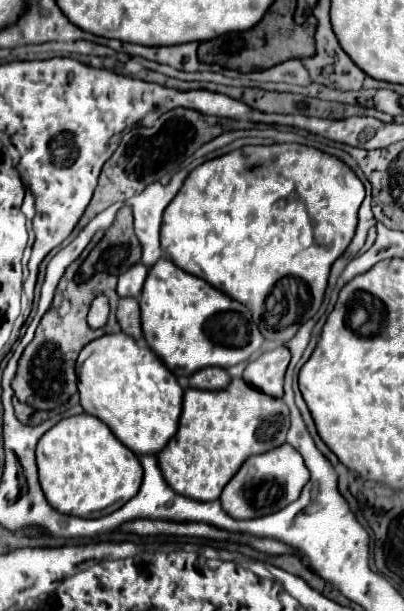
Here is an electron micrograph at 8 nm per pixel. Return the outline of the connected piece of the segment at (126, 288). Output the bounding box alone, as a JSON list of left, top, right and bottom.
[118,262,148,296]

